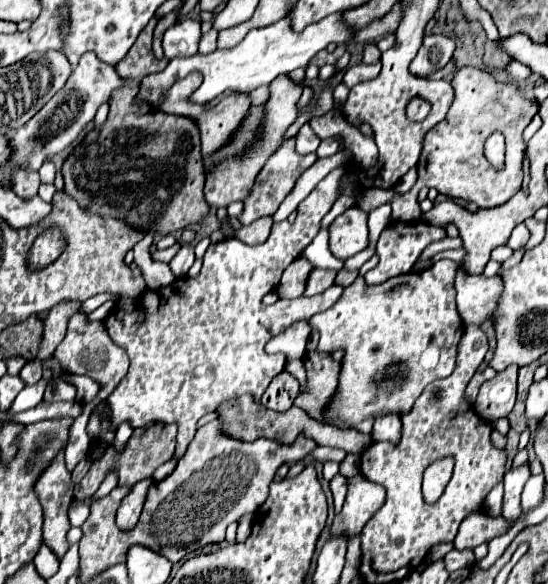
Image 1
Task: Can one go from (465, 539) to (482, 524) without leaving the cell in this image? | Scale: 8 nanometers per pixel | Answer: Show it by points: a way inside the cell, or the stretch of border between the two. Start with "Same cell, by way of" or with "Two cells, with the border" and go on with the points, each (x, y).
Same cell, by way of (472, 530)

